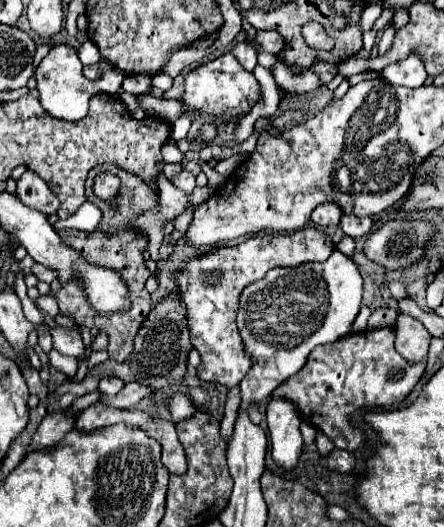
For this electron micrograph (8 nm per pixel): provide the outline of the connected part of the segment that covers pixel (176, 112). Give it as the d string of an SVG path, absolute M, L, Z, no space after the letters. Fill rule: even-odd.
M141 94L139 100L141 100L141 108L143 108L143 110L147 110L147 108L157 110L157 112L161 114L161 118L167 120L167 122L175 122L175 120L177 120L179 116L183 116L183 114L187 114L187 116L191 116L191 118L201 116L199 110L187 110L187 106L183 106L181 100L153 98L153 96L145 96L145 94Z

